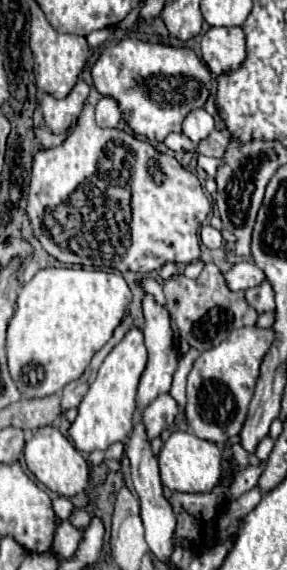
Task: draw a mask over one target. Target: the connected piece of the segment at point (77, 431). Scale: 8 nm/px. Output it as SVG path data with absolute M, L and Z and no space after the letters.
M132 328L122 342L118 342L112 352L104 358L96 380L92 382L88 394L78 406L78 416L70 424L68 434L74 442L74 446L80 452L92 452L92 450L106 450L114 442L122 442L132 432L132 418L136 412L136 390L140 376L146 368L148 352L142 342L142 330Z

